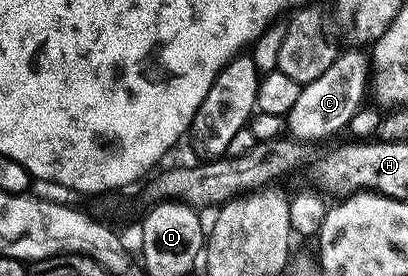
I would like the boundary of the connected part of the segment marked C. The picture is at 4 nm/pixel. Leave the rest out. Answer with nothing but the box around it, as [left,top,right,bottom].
[285,48,369,143]

